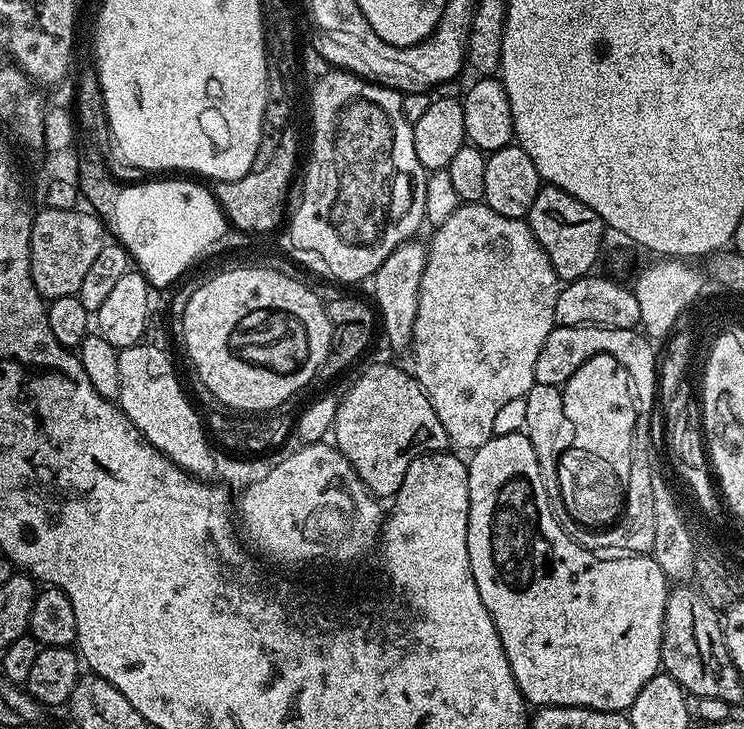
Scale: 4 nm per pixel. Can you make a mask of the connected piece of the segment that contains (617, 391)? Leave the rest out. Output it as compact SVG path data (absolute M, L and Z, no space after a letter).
M598 354L578 370L563 385L566 418L570 418L572 442L595 452L603 462L612 464L619 476L630 478L630 462L634 455L632 439L638 435L636 410L632 397L632 379L626 374L622 362L610 354Z

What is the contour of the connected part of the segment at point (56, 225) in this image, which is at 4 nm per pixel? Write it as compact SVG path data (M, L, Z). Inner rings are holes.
M44 206L41 207L41 212L37 211L32 217L32 233L30 234L30 270L32 271L32 281L38 290L38 294L44 297L45 301L52 301L58 298L66 298L67 296L75 296L80 291L83 280L86 279L86 274L90 271L90 265L93 264L94 258L98 258L98 250L102 250L102 246L106 243L106 228L99 216L91 211L80 212L76 208L70 210L54 210L53 208Z

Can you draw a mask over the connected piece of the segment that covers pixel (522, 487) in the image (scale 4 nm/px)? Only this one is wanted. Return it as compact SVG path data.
M520 430L502 432L492 435L481 448L475 449L471 453L472 460L467 461L468 493L470 494L468 553L470 554L470 570L474 574L478 594L482 594L482 606L486 606L498 630L498 638L510 662L510 670L529 705L624 712L632 707L634 698L638 698L638 690L642 690L642 686L646 686L646 682L650 682L650 678L654 678L661 671L660 647L664 637L664 611L668 601L670 581L664 576L658 562L650 554L608 554L605 555L608 557L603 560L600 557L603 555L597 554L593 549L585 548L579 539L575 540L572 532L564 532L562 526L558 526L558 518L554 518L550 510L552 496L544 485L546 472L538 466L538 454L534 454L534 446L530 446L530 438Z

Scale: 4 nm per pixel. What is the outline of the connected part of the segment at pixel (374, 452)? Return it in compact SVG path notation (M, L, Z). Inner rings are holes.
M386 362L370 365L347 390L341 395L338 410L333 420L332 431L335 447L347 458L362 482L372 495L382 500L395 497L401 488L402 479L406 476L410 462L422 453L447 451L451 440L434 413L434 408L421 386L409 371L405 372Z

